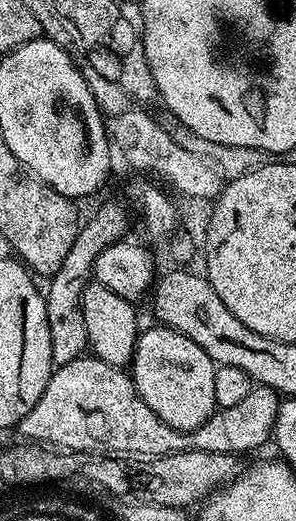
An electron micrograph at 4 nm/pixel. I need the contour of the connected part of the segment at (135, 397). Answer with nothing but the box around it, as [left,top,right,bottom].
[16,355,279,459]

